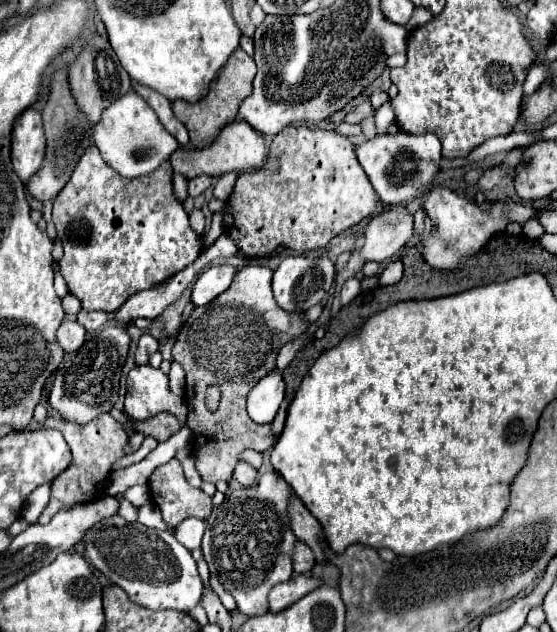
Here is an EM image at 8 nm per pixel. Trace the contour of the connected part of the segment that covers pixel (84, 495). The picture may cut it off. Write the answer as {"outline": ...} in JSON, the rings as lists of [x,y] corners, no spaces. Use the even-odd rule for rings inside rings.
{"outline":[[[109,414],[97,416],[95,420],[91,420],[85,426],[65,422],[65,420],[47,418],[45,428],[59,428],[63,432],[63,436],[65,436],[71,452],[73,452],[73,464],[65,472],[61,472],[61,476],[57,476],[53,480],[51,500],[41,514],[41,524],[49,524],[51,516],[57,514],[59,510],[69,510],[69,508],[79,506],[79,504],[89,504],[89,502],[105,496],[105,488],[109,482],[111,468],[113,468],[115,460],[125,456],[125,446],[129,444],[129,436],[121,428],[121,424],[117,424]],[[89,494],[93,494],[93,496],[89,496]]]}

